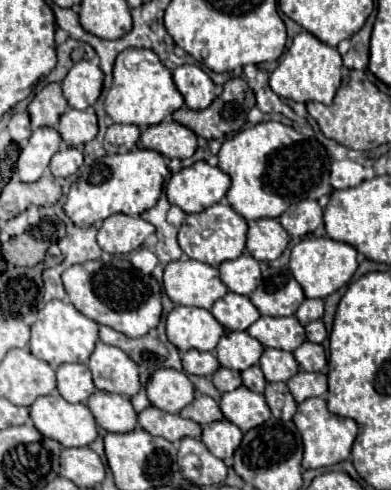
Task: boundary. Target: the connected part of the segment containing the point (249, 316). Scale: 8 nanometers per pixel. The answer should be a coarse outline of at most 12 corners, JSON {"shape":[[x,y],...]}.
{"shape":[[222,296],[210,312],[226,330],[246,330],[260,318],[250,298]]}

